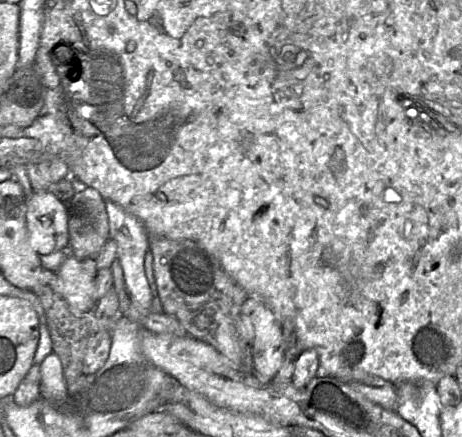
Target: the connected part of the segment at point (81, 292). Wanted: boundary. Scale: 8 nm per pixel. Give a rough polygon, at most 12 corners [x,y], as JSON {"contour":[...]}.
{"contour":[[68,255],[56,271],[75,315],[94,309],[95,258]]}

